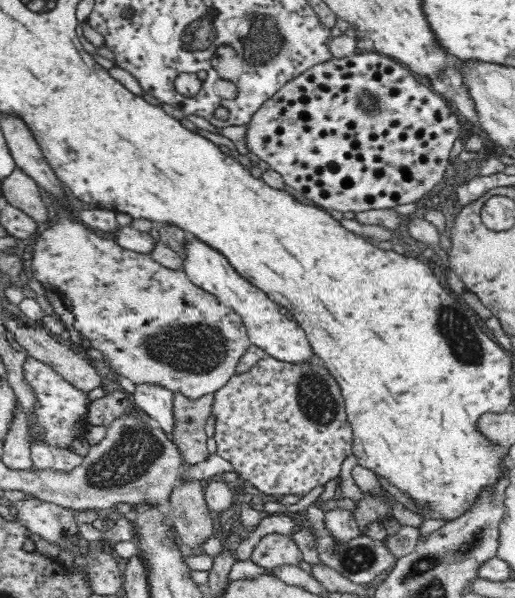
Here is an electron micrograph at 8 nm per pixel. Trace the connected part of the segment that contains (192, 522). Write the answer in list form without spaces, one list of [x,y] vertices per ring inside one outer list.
[[[178,481],[174,484],[167,505],[163,508],[165,522],[169,524],[177,533],[177,537],[188,548],[188,554],[199,555],[201,550],[197,545],[201,545],[209,535],[213,534],[213,519],[206,499],[204,498],[204,488],[200,481],[190,482]]]

